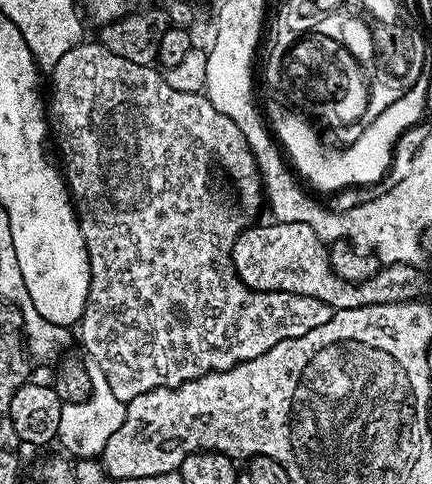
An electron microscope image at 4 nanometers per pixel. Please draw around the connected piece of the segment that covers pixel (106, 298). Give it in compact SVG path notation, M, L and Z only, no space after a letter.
M89 39L83 40L81 44L65 52L54 69L49 70L48 77L51 85L50 93L48 89L48 129L52 134L53 144L55 141L59 151L62 152L60 165L64 170L66 187L70 190L70 200L78 215L80 231L90 260L88 299L80 322L82 345L86 348L85 356L99 364L104 371L111 398L128 402L136 399L136 395L144 395L153 389L160 387L175 389L185 381L231 369L234 365L244 363L248 359L256 359L256 355L264 355L264 351L276 347L276 343L300 335L308 335L308 331L316 331L316 327L324 327L324 323L332 319L334 308L320 299L280 291L261 293L247 287L236 275L234 265L230 262L230 252L234 240L244 228L244 222L240 214L233 213L228 206L221 205L214 198L214 193L210 190L210 164L213 161L222 164L223 171L234 180L234 185L238 188L238 197L242 200L243 207L250 213L256 212L261 205L263 208L264 182L260 176L258 163L254 159L254 153L250 150L250 144L244 139L240 127L236 127L236 123L228 119L228 115L216 111L216 107L212 107L212 103L206 96L202 93L175 91L172 87L168 87L165 76L154 65L132 63L108 51L108 47L104 47L97 40L89 41Z

